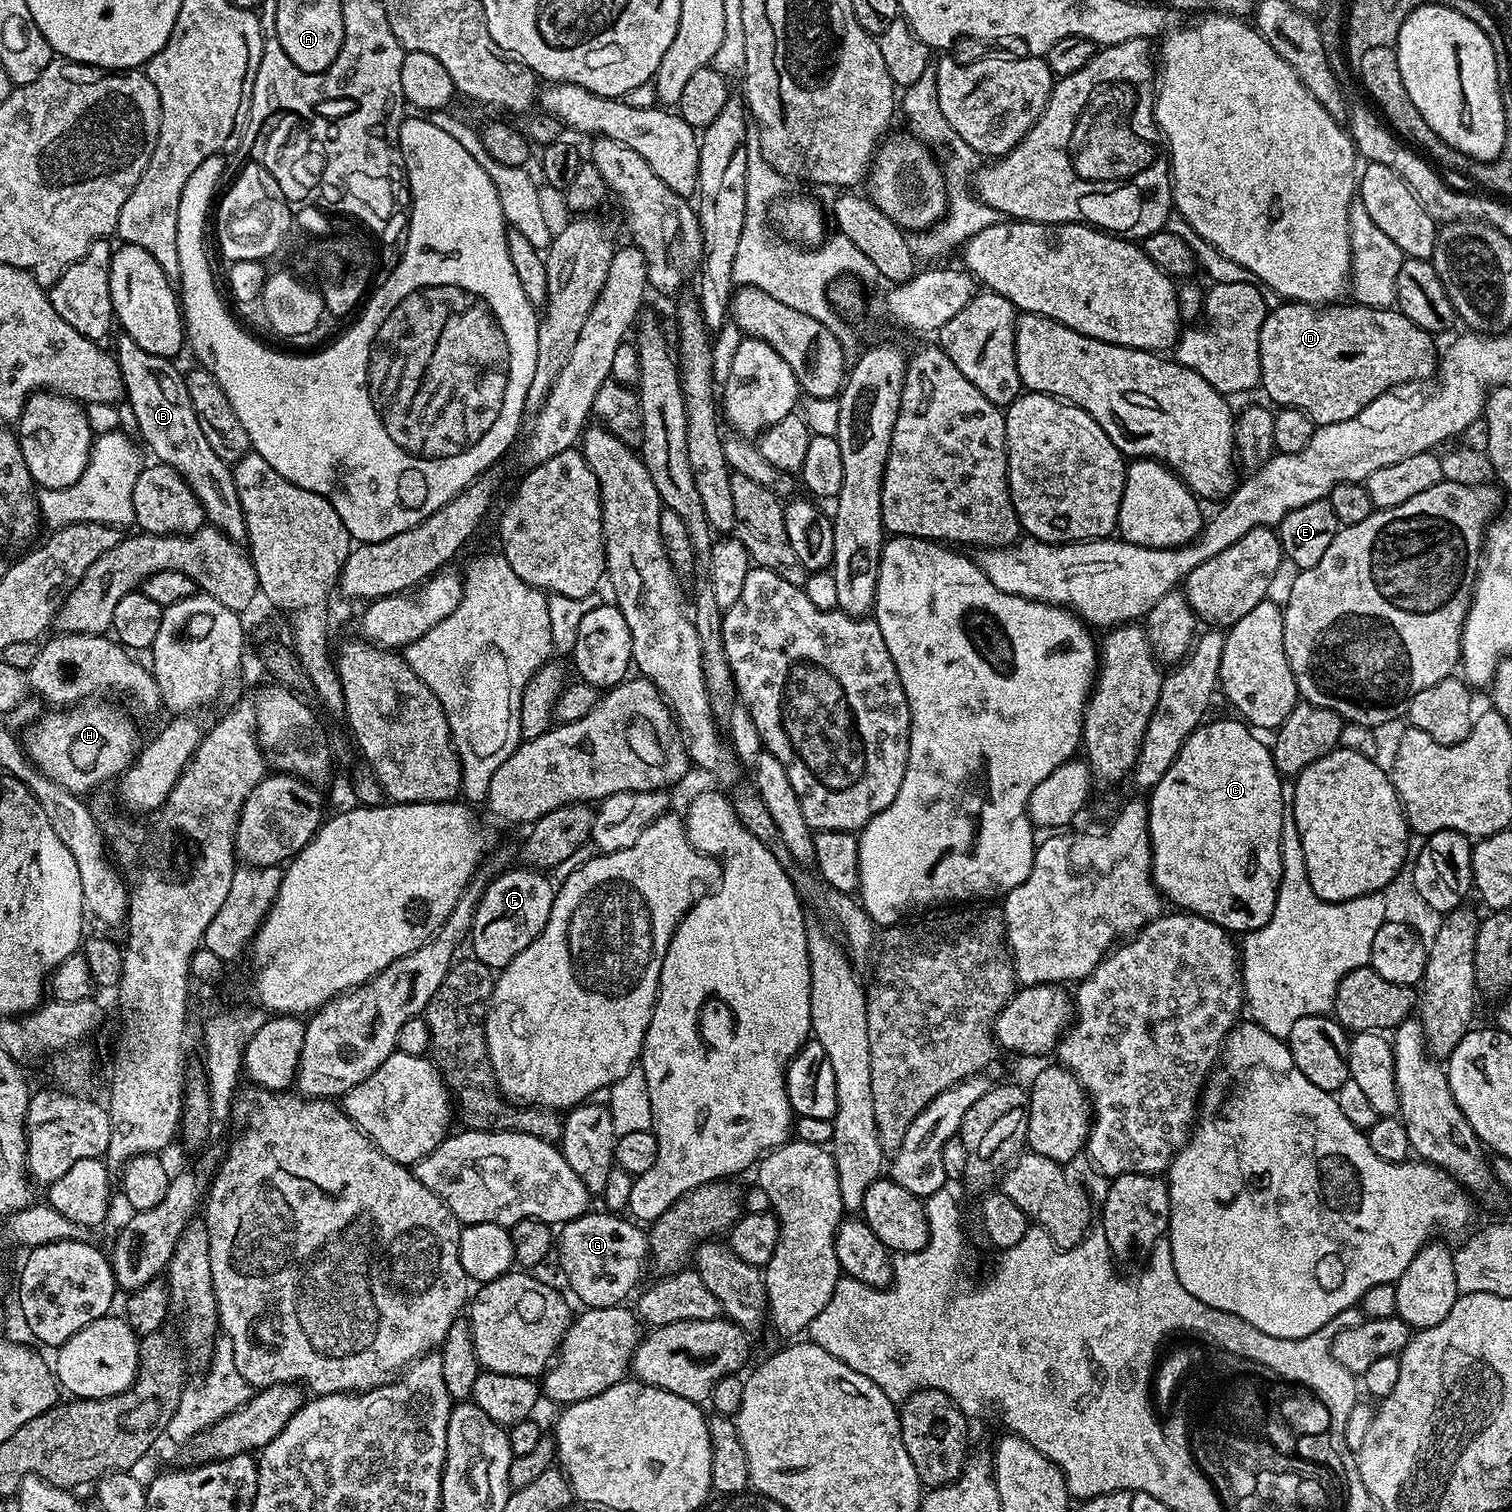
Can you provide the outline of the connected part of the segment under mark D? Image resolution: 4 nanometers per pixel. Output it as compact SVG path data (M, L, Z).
M1281 302L1279 306L1271 309L1268 316L1262 322L1262 334L1260 335L1260 383L1259 387L1280 408L1297 408L1305 412L1312 419L1313 425L1333 424L1354 418L1363 408L1370 406L1374 398L1378 398L1383 392L1392 391L1396 384L1403 384L1405 380L1427 381L1435 373L1438 367L1438 347L1434 341L1433 333L1422 330L1410 318L1406 318L1395 307L1371 308L1365 304L1355 302L1337 302L1331 306L1313 306L1311 304L1298 304L1295 302Z

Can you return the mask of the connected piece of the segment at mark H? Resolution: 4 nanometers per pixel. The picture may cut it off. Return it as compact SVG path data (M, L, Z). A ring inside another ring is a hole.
M81 702L63 710L48 710L48 713L29 730L28 737L25 735L22 740L29 758L42 774L58 782L58 786L77 794L85 794L84 792L90 791L91 788L106 783L111 776L119 777L138 755L136 728L132 725L131 718L124 712L116 712L112 704L100 703L104 702Z

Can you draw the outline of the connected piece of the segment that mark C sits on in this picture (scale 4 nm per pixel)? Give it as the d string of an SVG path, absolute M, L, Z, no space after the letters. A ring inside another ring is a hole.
M1239 719L1232 720L1212 720L1195 728L1186 738L1182 750L1178 750L1178 758L1162 774L1159 782L1150 790L1152 797L1147 797L1148 805L1148 829L1150 830L1150 840L1152 842L1152 880L1156 883L1161 897L1172 904L1177 904L1179 911L1184 914L1201 916L1218 926L1222 926L1229 934L1243 934L1253 932L1266 922L1270 922L1270 914L1274 914L1274 906L1278 898L1280 889L1280 879L1282 878L1282 850L1280 849L1280 839L1282 838L1282 814L1286 810L1286 788L1283 788L1280 771L1272 761L1272 754L1269 745L1264 745L1259 740L1257 733L1249 725Z

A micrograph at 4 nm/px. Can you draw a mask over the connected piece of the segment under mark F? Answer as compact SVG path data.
M528 866L509 867L490 881L488 889L476 903L476 913L472 919L470 933L471 955L481 960L493 970L505 968L534 938L542 934L554 906L556 888L553 881L547 880L545 873Z

